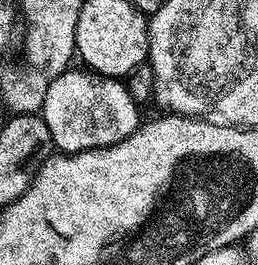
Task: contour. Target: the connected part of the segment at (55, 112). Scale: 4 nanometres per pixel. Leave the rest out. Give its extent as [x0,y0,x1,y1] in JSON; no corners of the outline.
[41,68,141,154]

